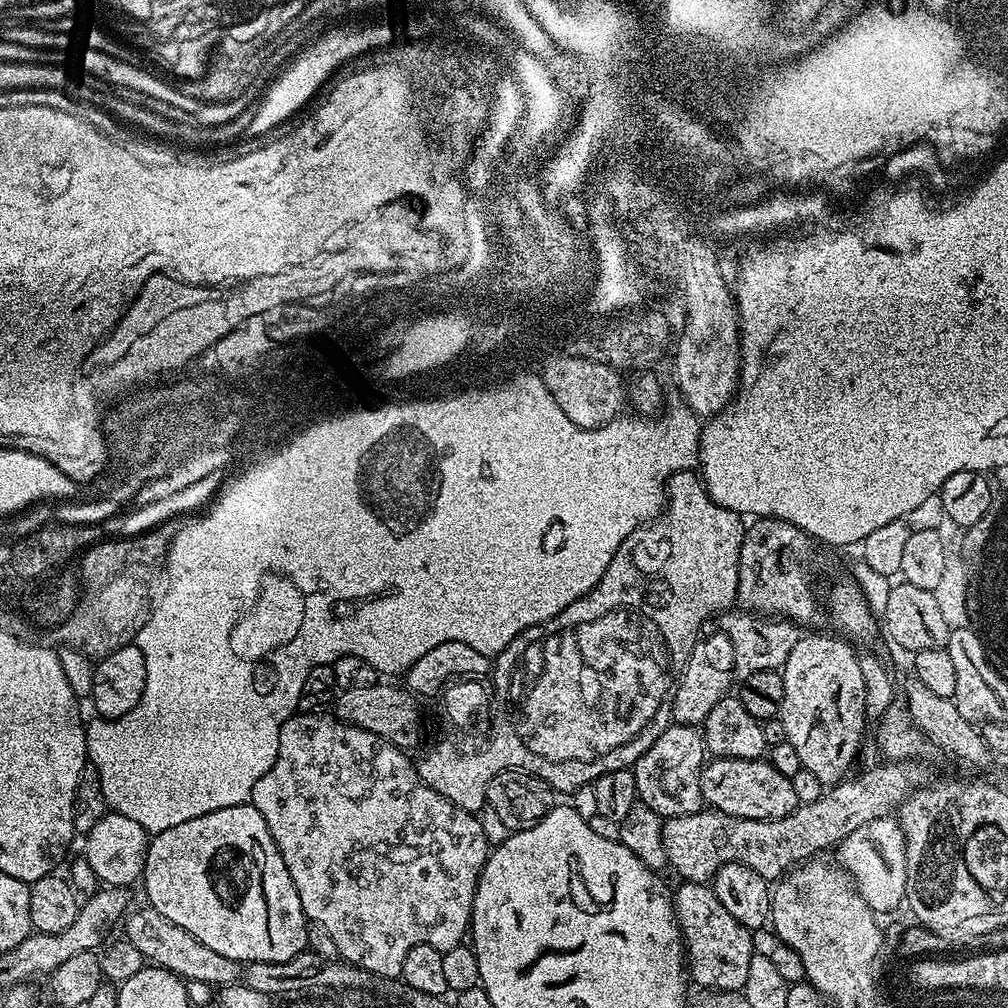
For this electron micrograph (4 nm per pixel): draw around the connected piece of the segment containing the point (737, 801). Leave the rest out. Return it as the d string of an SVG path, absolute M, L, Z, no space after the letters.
M716 758L705 763L700 774L700 792L704 796L705 805L711 806L715 811L751 820L777 820L790 814L798 806L792 778L786 774L778 774L772 763L764 758L758 760Z

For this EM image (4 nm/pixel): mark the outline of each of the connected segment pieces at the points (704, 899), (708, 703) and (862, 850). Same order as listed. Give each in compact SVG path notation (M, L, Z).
M684 882L679 886L681 888L674 892L674 907L686 945L686 964L691 979L693 976L704 990L740 992L754 955L750 929L742 926L742 922L718 902L716 893L708 884Z
M719 630L706 636L701 637L692 648L691 656L682 670L682 680L677 690L675 687L673 691L674 700L672 702L671 699L670 702L670 716L675 723L692 727L701 725L709 716L710 710L729 693L729 686L732 680L734 681L733 639Z
M885 818L875 820L850 834L838 846L838 863L845 872L852 878L861 896L866 898L866 902L871 906L878 906L878 892L906 892L908 888L908 867L906 866L906 842L904 841L904 831L900 828L895 819Z

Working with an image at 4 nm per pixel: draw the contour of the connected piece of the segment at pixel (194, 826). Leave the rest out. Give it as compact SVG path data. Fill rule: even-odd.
M251 802L219 808L210 814L202 814L198 818L190 818L178 826L170 826L170 830L162 830L155 833L148 845L148 857L144 859L143 884L144 892L148 895L147 903L154 910L158 910L158 914L162 914L162 918L170 918L170 922L174 922L174 926L182 926L182 930L194 934L194 938L198 938L198 942L202 942L202 946L210 946L210 950L214 950L217 954L226 954L226 958L231 960L282 963L294 958L299 952L309 947L308 929L310 924L302 910L302 902L298 898L298 890L294 890L294 882L290 878L290 870L286 870L286 862L282 862L282 854L266 826L266 818L262 818L262 814L258 814L258 810Z

